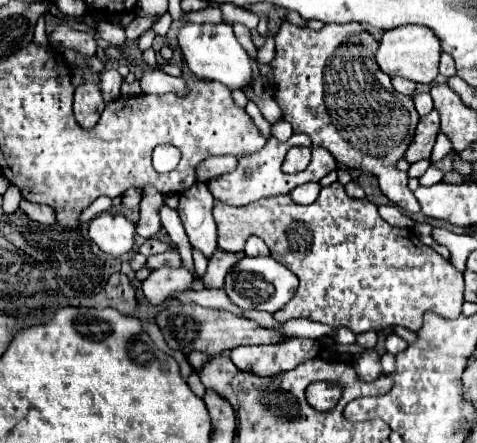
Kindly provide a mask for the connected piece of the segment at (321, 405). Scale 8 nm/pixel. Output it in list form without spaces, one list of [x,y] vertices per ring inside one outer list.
[[[312,383],[306,389],[308,403],[318,411],[328,411],[336,405],[336,397],[340,395],[340,389],[332,383]]]

